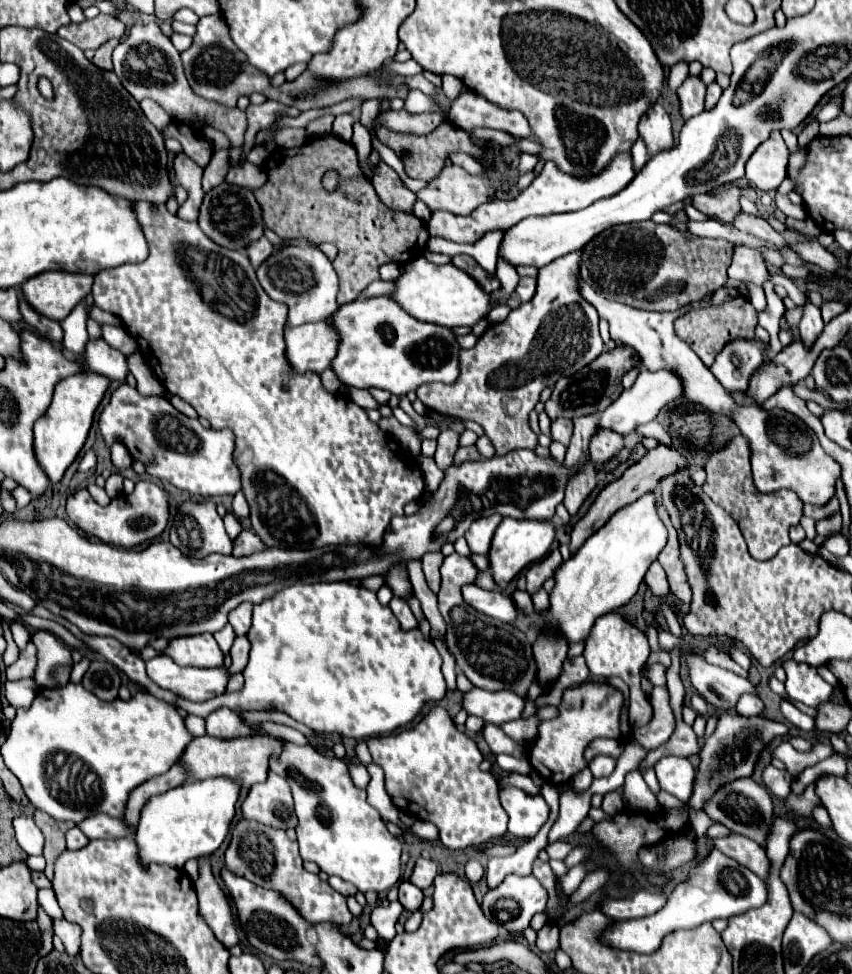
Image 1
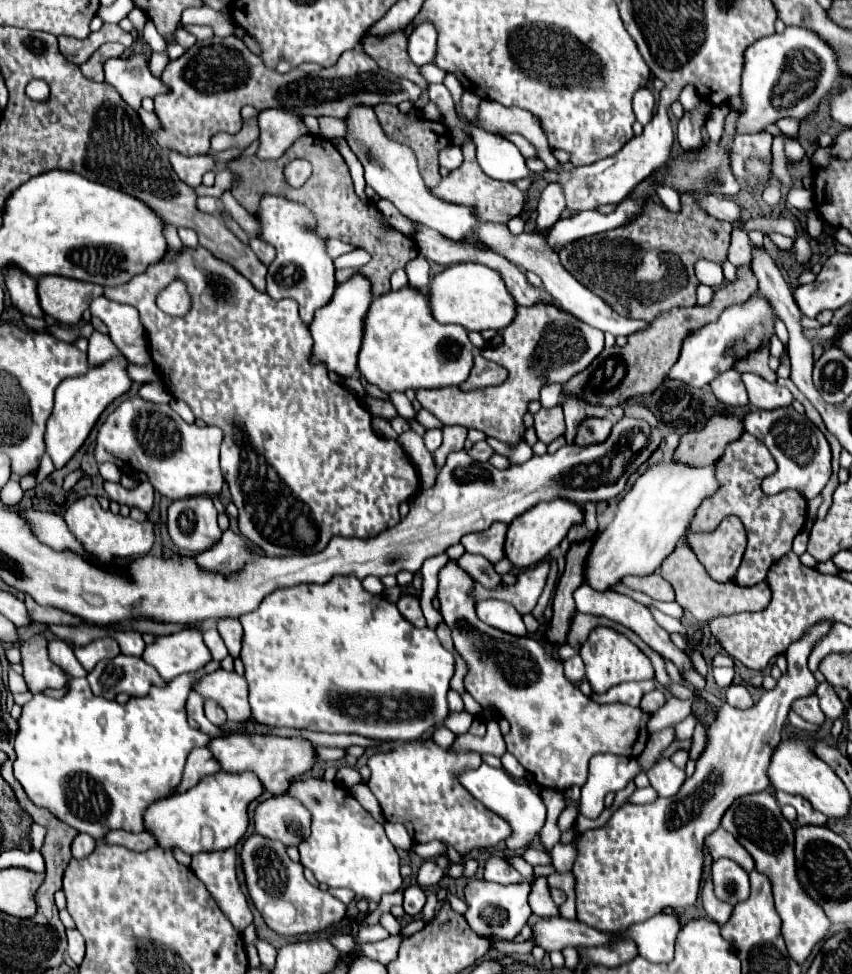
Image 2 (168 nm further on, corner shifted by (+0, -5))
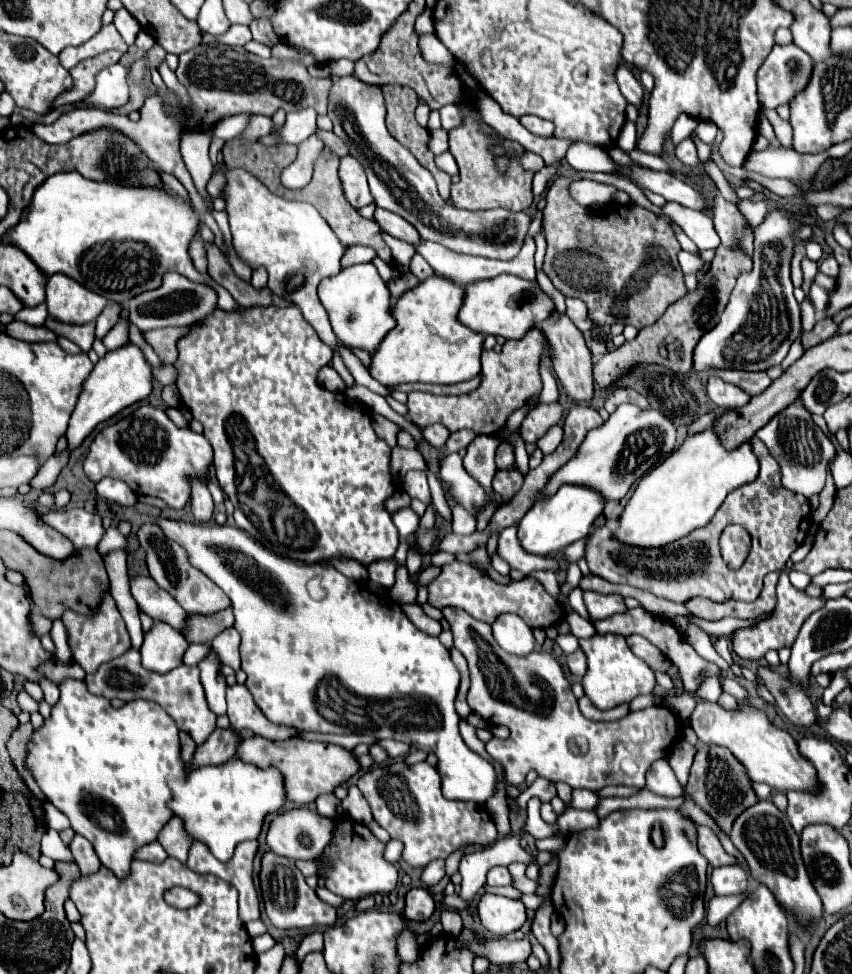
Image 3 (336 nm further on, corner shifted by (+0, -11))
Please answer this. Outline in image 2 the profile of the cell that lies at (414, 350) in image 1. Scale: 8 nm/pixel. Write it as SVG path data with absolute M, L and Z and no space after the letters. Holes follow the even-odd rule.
M405 286L397 292L389 292L373 300L367 318L365 318L365 336L359 352L359 370L367 382L379 386L381 390L403 392L407 388L443 388L459 386L469 378L473 368L473 344L467 336L467 330L457 324L439 324L431 314L431 302L427 290L417 290Z

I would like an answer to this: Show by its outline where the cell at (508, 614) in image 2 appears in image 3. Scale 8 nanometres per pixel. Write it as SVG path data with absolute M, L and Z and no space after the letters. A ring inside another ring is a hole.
M517 614L497 616L497 620L491 624L491 628L493 628L493 636L495 636L497 644L505 652L517 654L517 656L525 656L525 654L533 652L535 640L533 640L531 628Z

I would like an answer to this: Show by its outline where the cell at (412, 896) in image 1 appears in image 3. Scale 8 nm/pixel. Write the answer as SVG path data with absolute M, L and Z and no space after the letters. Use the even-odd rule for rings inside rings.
M411 888L405 896L405 912L403 916L413 922L429 920L435 910L435 900L425 888Z

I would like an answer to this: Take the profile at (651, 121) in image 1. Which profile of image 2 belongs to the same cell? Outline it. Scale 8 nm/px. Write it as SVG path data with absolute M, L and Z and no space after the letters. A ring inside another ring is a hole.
M641 88L637 90L637 94L633 96L633 110L637 120L645 126L651 118L653 118L653 108L655 108L655 100L649 88Z

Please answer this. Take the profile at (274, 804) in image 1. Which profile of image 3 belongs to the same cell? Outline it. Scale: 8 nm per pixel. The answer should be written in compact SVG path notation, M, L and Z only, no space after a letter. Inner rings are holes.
M291 808L285 810L283 814L277 814L271 820L267 830L267 844L275 854L291 860L315 860L327 846L331 830L333 830L333 822L319 816L317 812L311 812L309 808Z

